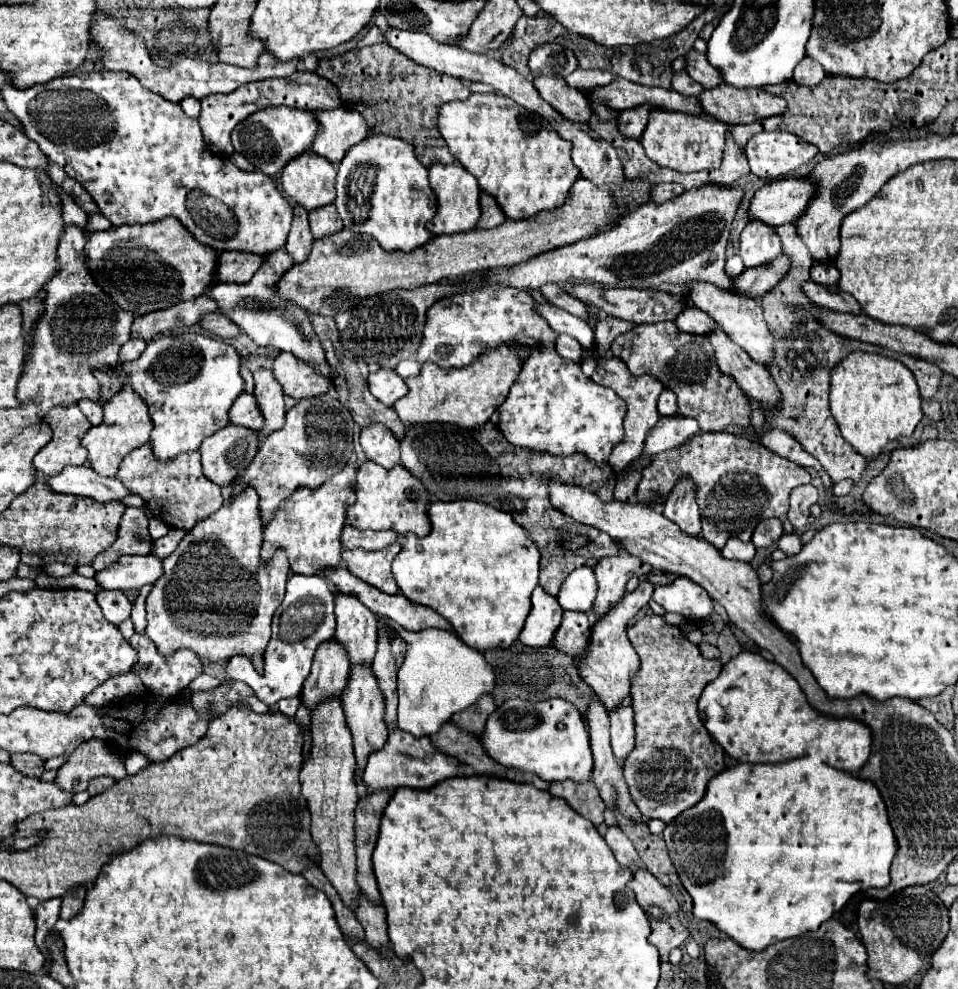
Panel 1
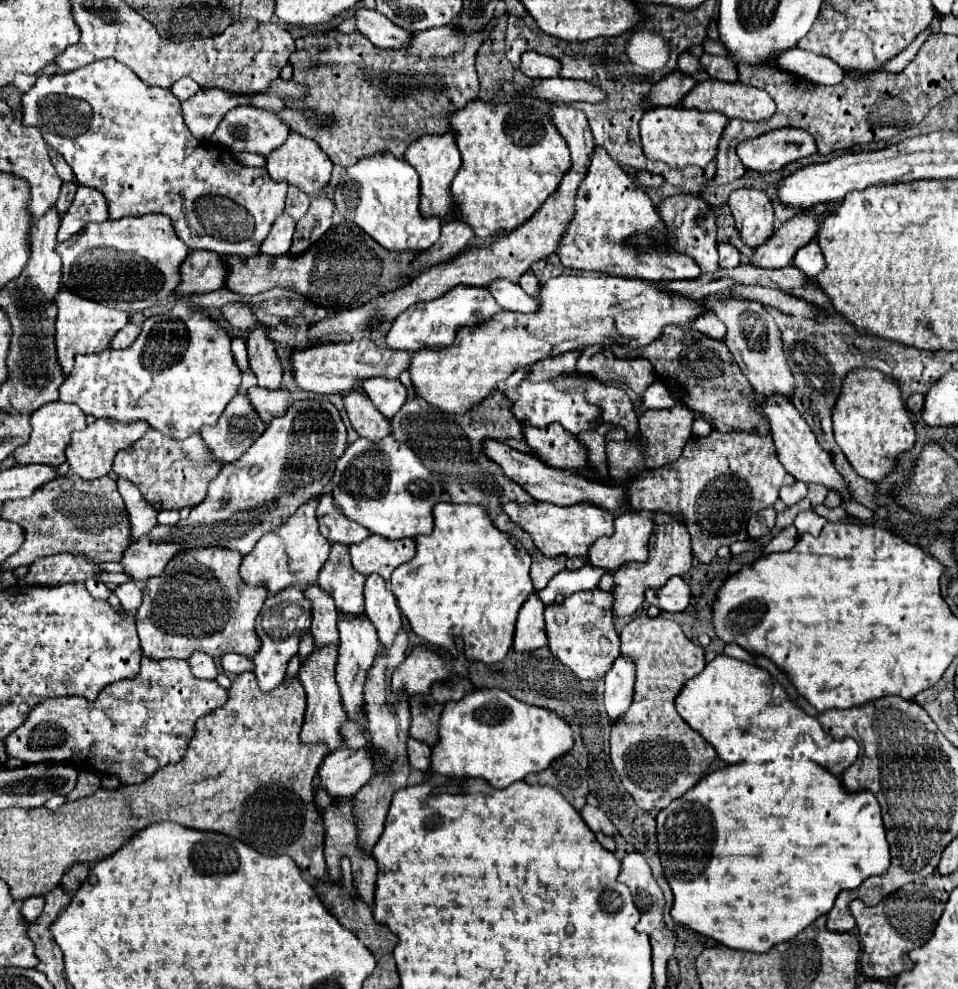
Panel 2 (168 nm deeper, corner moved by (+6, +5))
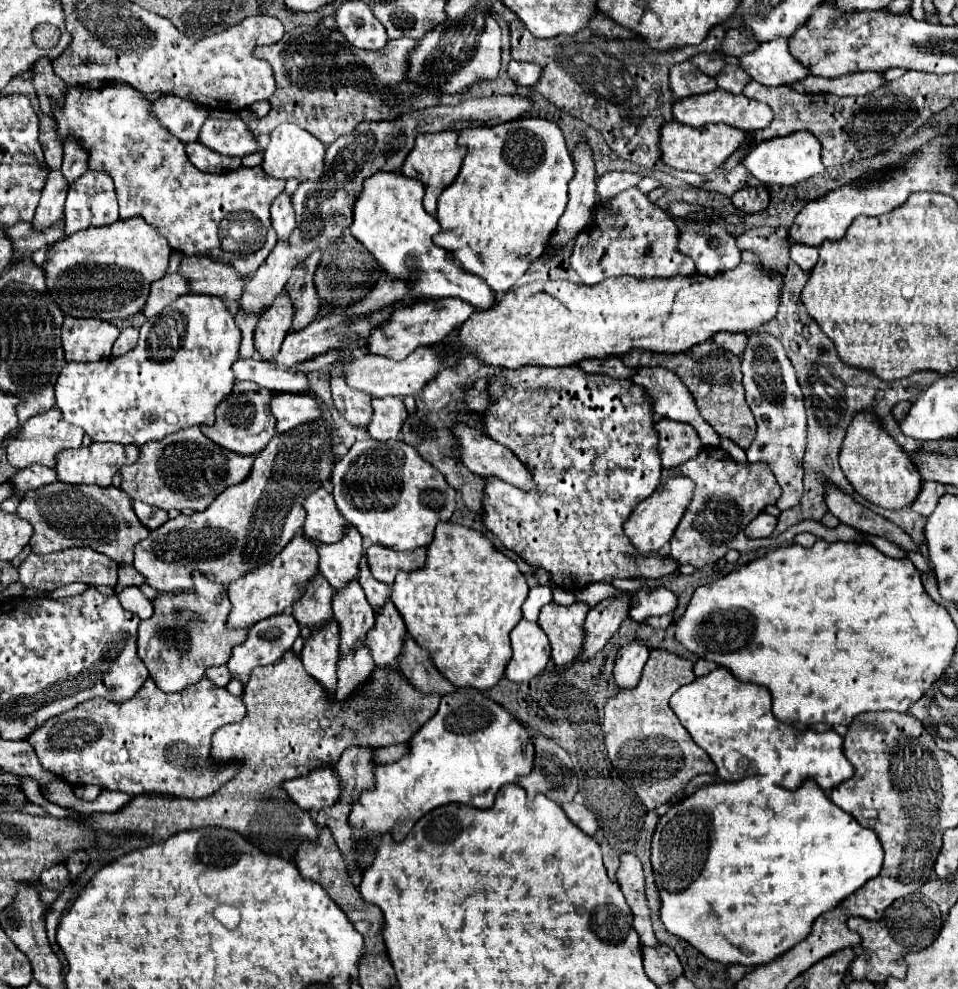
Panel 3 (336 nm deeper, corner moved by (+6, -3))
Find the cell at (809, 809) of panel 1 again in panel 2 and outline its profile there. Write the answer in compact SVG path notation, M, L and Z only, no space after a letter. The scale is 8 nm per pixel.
M792 753L786 759L776 759L770 763L738 763L738 765L726 765L724 769L718 769L714 773L708 773L702 777L688 793L684 793L680 799L672 801L666 809L662 809L656 817L658 821L658 853L660 863L664 869L664 875L668 879L668 885L674 893L674 905L672 905L672 919L676 923L682 923L690 927L692 931L710 937L718 943L724 943L726 947L750 951L750 953L766 953L774 945L794 939L802 929L806 929L814 919L820 915L826 915L834 899L844 889L856 889L864 879L872 875L882 875L890 867L890 853L886 843L886 831L882 825L880 805L876 797L870 791L862 793L848 793L840 779L834 777L830 771L824 771L818 763L812 763L800 753Z

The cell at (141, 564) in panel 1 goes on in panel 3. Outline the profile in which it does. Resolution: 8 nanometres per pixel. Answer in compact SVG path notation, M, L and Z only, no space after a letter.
M322 421L306 423L286 433L276 433L272 441L254 455L252 471L248 473L248 479L244 479L244 483L236 483L228 487L228 491L222 491L206 511L188 517L178 515L176 519L170 519L162 527L150 531L150 535L134 547L134 567L156 591L182 591L192 587L192 571L202 571L212 581L228 585L234 579L240 579L248 571L256 569L258 565L274 559L302 529L304 499L312 491L316 491L316 487L322 487L322 483L330 477L336 459L332 447L332 433Z

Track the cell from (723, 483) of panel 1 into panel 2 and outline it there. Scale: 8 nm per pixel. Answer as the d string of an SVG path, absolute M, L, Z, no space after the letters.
M712 431L708 437L690 437L680 459L668 463L660 469L644 469L628 487L630 491L630 505L636 511L658 511L670 517L678 517L688 527L692 539L692 555L700 563L710 563L716 557L718 547L732 545L736 541L748 541L746 523L748 513L756 513L764 507L772 507L778 499L778 491L782 485L792 485L796 479L784 471L782 463L778 461L776 447L772 437L748 435L748 433L718 433Z

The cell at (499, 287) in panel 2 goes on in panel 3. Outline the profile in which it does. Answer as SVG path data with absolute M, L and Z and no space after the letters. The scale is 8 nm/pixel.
M380 171L376 175L364 179L362 191L358 193L354 207L352 207L352 213L354 213L354 221L350 227L352 235L374 255L374 259L388 273L388 277L402 277L410 283L410 295L420 295L422 299L460 297L466 303L470 303L472 307L476 307L478 311L492 309L496 303L496 293L492 291L492 287L488 287L488 283L484 283L478 275L472 275L472 273L464 271L460 265L448 261L446 249L438 247L432 241L432 235L440 231L440 223L424 211L422 197L424 197L424 185L418 179L404 177L398 171L386 171L386 173Z

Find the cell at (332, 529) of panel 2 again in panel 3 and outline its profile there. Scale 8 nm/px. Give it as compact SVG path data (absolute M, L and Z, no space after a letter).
M324 487L304 501L304 509L308 513L304 535L316 539L316 543L336 543L344 537L344 531L348 531L348 523L340 511L336 511L334 499Z

